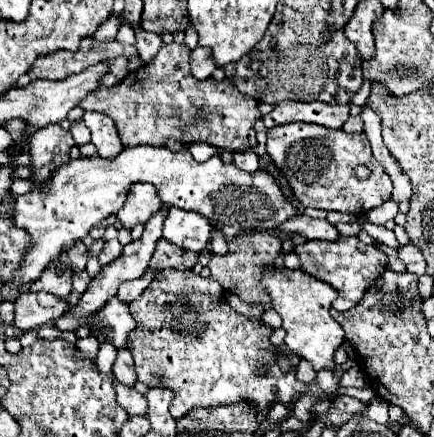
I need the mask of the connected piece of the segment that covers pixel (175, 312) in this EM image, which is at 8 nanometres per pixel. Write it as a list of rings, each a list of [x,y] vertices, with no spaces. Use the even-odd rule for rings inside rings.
[[[159,271],[149,283],[147,291],[143,291],[143,295],[135,299],[129,309],[137,327],[135,331],[131,331],[127,347],[135,359],[137,377],[151,389],[167,387],[175,393],[175,399],[171,403],[171,415],[175,419],[181,419],[183,415],[199,407],[221,407],[239,401],[249,401],[255,413],[269,411],[277,401],[285,407],[291,407],[293,397],[299,397],[309,389],[307,383],[295,377],[295,369],[287,373],[281,371],[277,361],[279,347],[269,341],[273,329],[265,327],[257,319],[235,313],[225,299],[223,287],[211,277],[203,279],[193,271]],[[261,367],[267,369],[265,375],[257,373]]]

